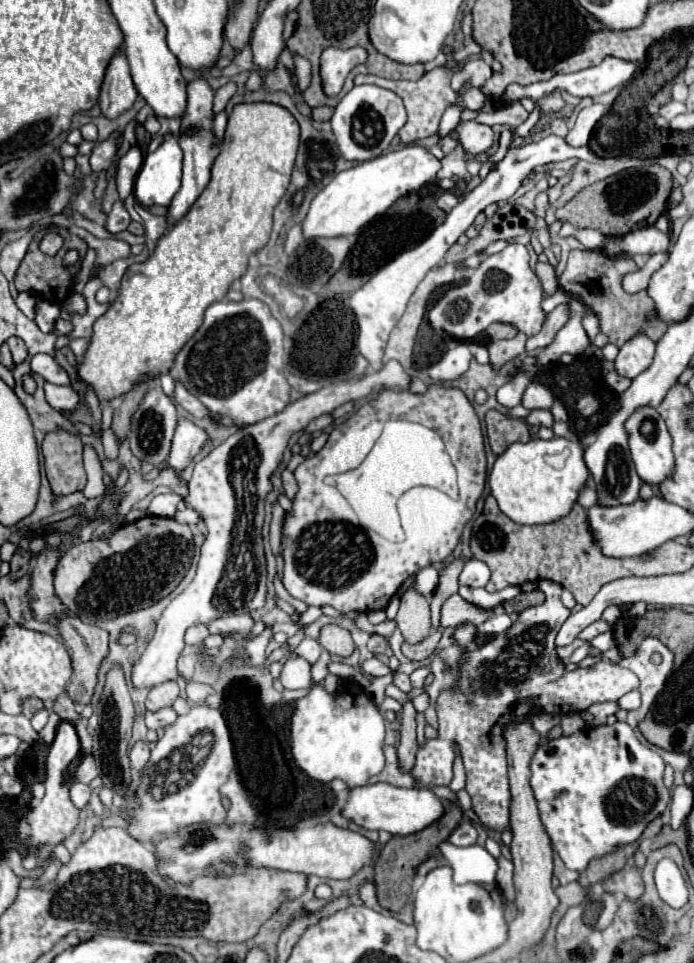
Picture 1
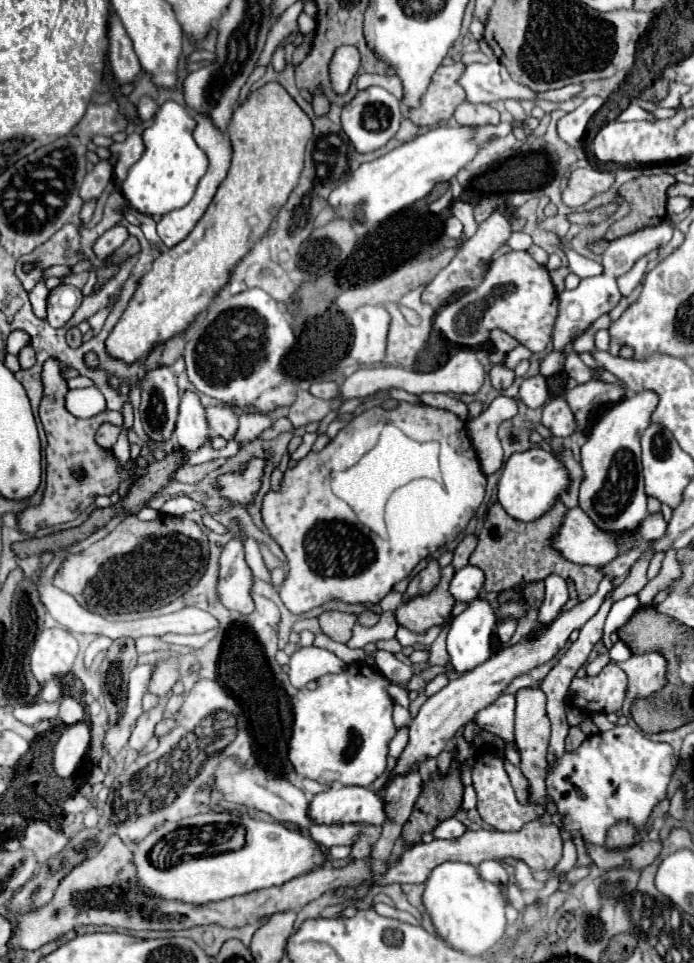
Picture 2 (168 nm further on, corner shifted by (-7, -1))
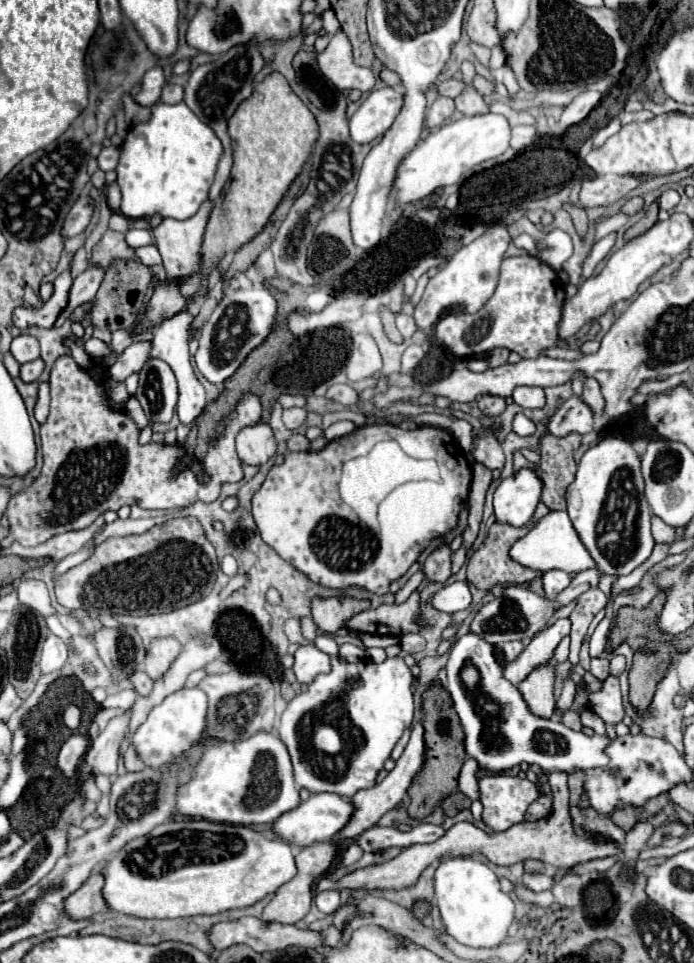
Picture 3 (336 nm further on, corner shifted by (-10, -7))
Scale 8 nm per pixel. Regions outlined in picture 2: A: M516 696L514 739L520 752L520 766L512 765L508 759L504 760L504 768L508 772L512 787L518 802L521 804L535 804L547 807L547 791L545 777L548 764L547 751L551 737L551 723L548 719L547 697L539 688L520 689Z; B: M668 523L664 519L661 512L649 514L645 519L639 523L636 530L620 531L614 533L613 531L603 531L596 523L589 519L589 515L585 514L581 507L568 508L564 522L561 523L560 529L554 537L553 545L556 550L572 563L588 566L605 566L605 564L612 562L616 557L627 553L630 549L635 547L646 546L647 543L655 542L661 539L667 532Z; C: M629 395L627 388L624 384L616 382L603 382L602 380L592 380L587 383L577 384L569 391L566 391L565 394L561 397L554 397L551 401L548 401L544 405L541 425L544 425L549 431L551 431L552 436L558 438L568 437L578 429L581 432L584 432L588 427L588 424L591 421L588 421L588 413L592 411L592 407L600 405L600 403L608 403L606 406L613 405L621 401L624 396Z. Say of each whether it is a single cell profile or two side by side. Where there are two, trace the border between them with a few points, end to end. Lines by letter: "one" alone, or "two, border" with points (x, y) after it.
A: two, border (519, 767), (527, 783), (527, 802)
B: one
C: two, border (564, 395), (565, 402), (571, 410), (574, 424), (577, 428)

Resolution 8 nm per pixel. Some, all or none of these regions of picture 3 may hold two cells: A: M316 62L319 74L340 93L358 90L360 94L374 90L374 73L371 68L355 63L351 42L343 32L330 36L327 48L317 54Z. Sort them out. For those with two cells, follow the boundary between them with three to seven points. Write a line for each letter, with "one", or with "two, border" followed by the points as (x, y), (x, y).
A: one

